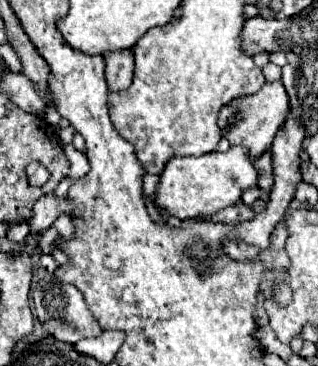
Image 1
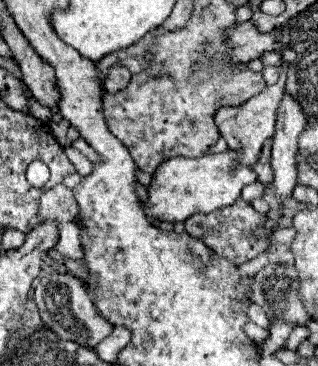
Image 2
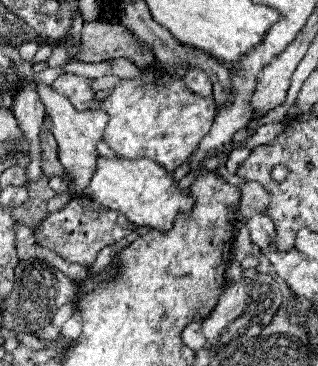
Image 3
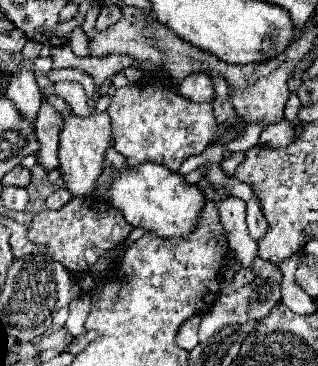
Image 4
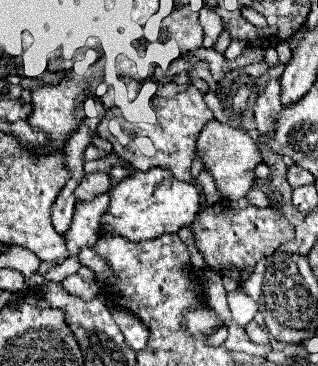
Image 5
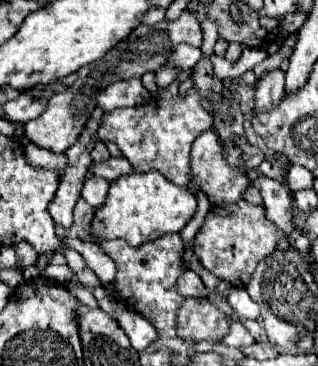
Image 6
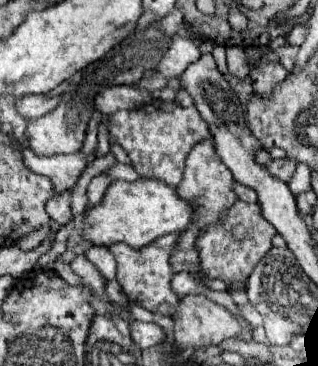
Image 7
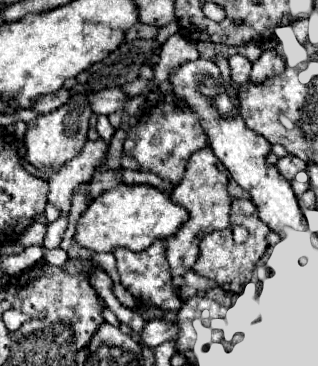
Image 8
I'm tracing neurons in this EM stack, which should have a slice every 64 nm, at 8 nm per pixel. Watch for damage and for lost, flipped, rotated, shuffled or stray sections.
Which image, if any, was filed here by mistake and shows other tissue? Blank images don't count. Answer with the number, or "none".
none

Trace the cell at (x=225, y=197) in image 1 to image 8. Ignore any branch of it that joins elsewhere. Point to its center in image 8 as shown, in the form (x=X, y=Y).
(x=131, y=217)

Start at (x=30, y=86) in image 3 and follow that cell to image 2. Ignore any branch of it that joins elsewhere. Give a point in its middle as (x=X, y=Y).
(x=291, y=120)

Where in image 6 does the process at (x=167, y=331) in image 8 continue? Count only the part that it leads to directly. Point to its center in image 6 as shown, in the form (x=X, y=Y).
(x=139, y=329)

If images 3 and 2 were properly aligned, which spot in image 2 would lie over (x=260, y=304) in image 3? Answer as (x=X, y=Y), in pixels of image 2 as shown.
(x=57, y=304)

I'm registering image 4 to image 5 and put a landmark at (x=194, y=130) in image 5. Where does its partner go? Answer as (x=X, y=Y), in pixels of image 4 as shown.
(x=123, y=130)

